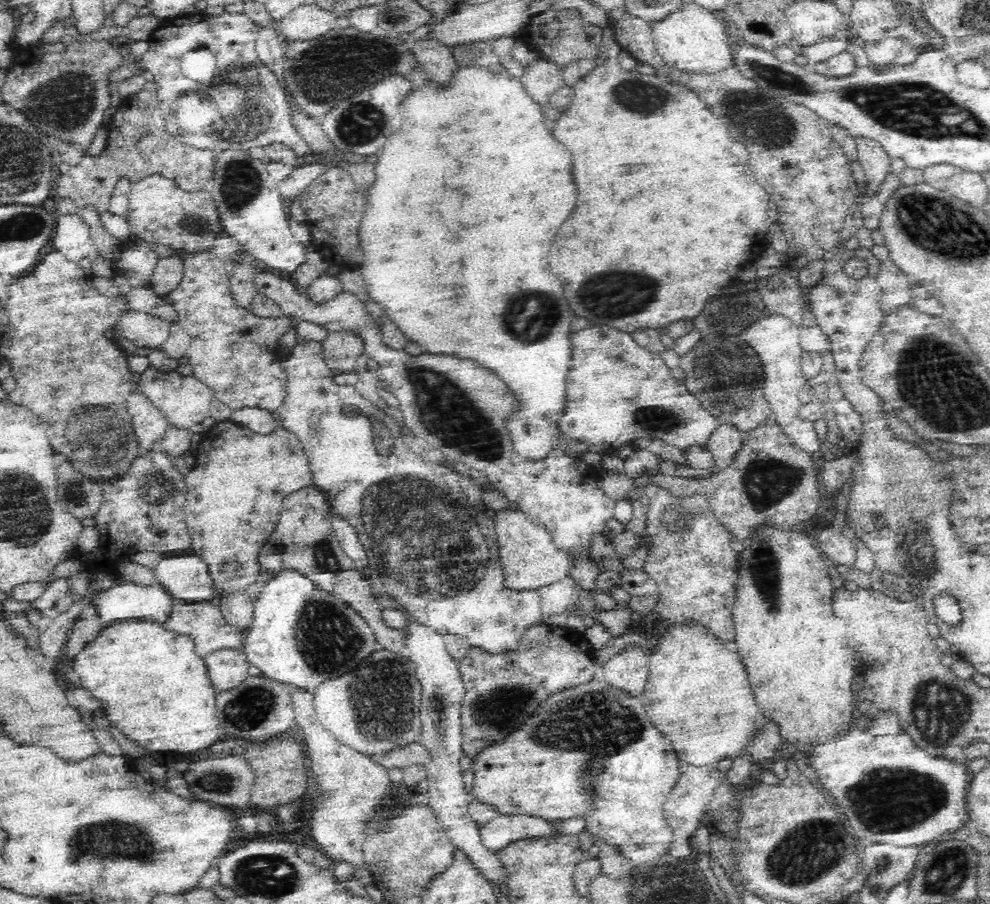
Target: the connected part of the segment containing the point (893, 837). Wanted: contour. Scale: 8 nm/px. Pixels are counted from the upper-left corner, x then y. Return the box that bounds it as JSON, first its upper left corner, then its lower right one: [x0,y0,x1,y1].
[807,708,974,848]

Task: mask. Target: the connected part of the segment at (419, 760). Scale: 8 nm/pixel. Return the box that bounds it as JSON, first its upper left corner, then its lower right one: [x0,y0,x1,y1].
[366,742,428,770]

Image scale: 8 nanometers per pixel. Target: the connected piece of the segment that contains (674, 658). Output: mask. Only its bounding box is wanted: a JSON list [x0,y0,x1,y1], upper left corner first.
[641,625,760,768]

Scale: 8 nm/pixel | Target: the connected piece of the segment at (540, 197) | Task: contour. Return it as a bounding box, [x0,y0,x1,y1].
[357,66,576,464]

